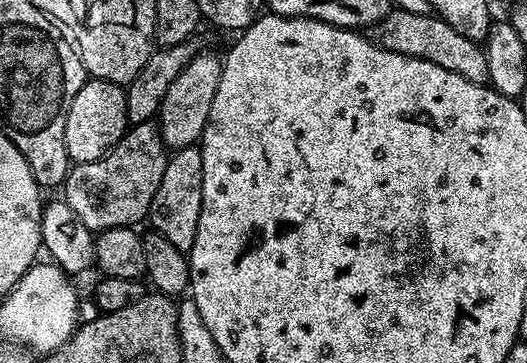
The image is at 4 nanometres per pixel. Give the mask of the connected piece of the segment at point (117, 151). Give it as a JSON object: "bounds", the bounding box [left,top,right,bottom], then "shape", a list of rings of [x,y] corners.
{"bounds":[62,122,169,233],"shape":[[[155,122],[129,126],[116,146],[98,161],[78,163],[69,170],[62,184],[62,198],[68,202],[70,209],[74,209],[74,213],[78,213],[78,217],[82,217],[82,225],[89,227],[93,233],[109,231],[115,227],[135,228],[140,225],[136,223],[143,224],[147,220],[154,193],[158,193],[158,185],[162,185],[162,173],[166,173],[169,154],[169,148],[165,147]]]}

